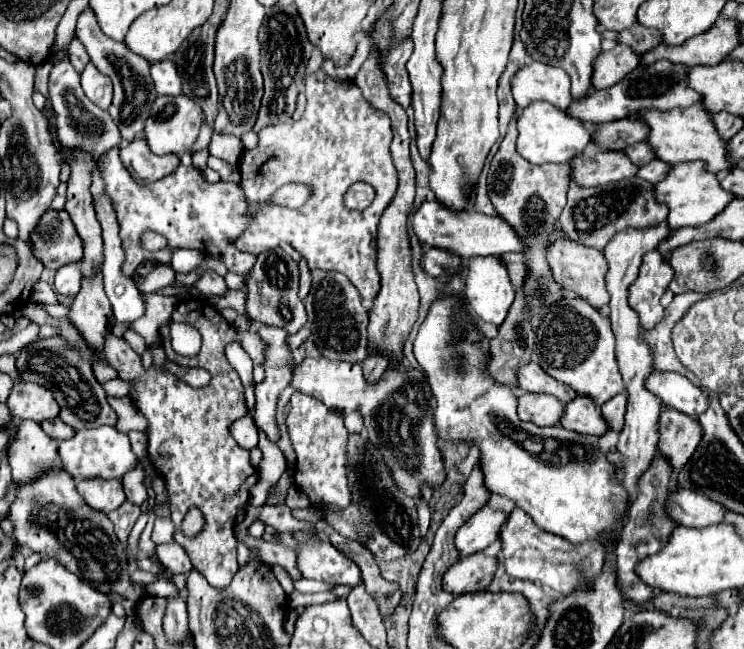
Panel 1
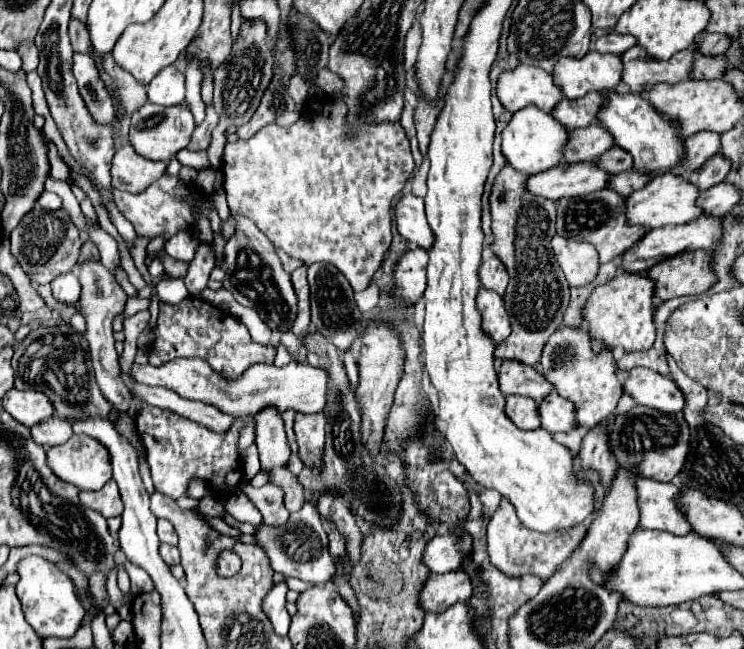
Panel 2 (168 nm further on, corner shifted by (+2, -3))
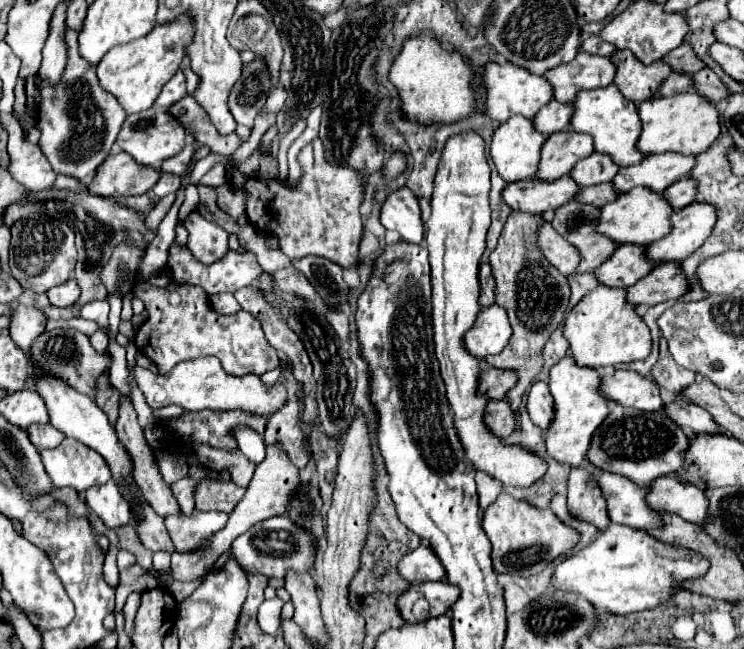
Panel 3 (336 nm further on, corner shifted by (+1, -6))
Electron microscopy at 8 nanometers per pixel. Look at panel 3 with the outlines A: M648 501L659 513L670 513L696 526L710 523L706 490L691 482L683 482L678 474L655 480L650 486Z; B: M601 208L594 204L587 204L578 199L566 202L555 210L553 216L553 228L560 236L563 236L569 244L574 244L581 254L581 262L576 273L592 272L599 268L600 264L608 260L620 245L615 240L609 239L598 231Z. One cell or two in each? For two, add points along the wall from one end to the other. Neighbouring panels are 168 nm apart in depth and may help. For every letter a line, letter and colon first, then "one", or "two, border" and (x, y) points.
A: one
B: one

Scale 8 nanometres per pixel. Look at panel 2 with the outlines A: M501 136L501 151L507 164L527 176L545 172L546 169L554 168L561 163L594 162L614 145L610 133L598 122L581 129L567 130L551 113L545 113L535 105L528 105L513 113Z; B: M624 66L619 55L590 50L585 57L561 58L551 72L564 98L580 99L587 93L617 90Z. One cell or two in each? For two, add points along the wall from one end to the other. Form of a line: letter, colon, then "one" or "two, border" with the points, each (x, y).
A: two, border (568, 130), (565, 142), (561, 148), (562, 162)
B: one

